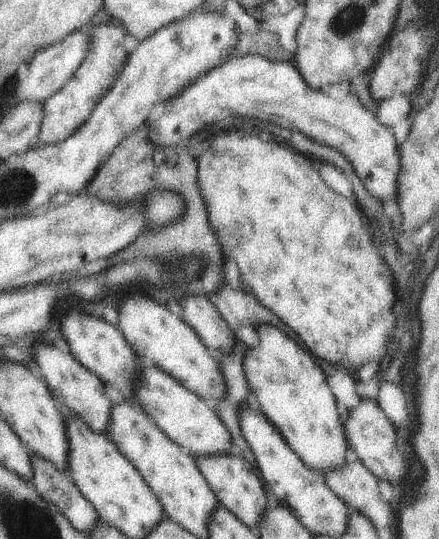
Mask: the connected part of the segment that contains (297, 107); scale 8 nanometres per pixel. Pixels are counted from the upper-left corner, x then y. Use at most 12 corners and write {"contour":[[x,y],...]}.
{"contour":[[224,57],[151,110],[154,146],[259,118],[345,154],[397,202],[400,147],[355,93],[291,61]]}

